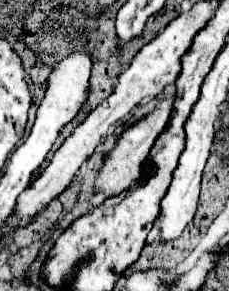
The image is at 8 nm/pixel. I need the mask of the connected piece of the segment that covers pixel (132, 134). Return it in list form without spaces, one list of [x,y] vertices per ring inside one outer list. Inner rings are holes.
[[[161,94],[159,98],[155,98],[151,112],[147,112],[139,120],[131,122],[129,128],[123,130],[123,134],[117,138],[113,150],[105,156],[105,162],[99,170],[99,176],[95,178],[95,186],[93,186],[95,198],[113,198],[113,196],[129,190],[135,184],[143,184],[147,180],[147,176],[155,170],[153,160],[149,158],[149,152],[169,120],[173,98],[175,98],[175,94]]]

